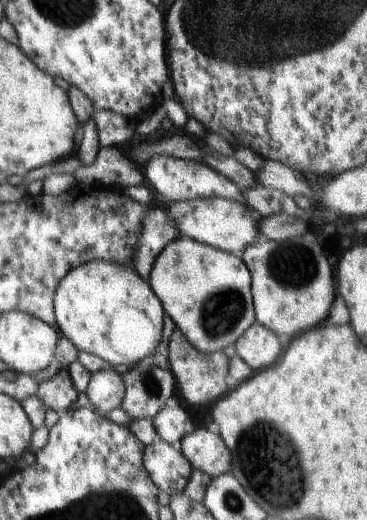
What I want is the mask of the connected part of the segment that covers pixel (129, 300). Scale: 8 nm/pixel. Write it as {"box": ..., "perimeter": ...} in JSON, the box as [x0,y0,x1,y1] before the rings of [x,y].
{"box":[53,259,164,369],"perimeter":[[[96,259],[72,267],[69,274],[57,284],[57,292],[53,296],[56,306],[57,327],[77,350],[96,355],[112,367],[128,369],[138,359],[148,358],[154,353],[156,345],[162,339],[162,319],[164,306],[156,293],[152,293],[149,281],[142,279],[131,265],[121,265],[112,261]]]}

